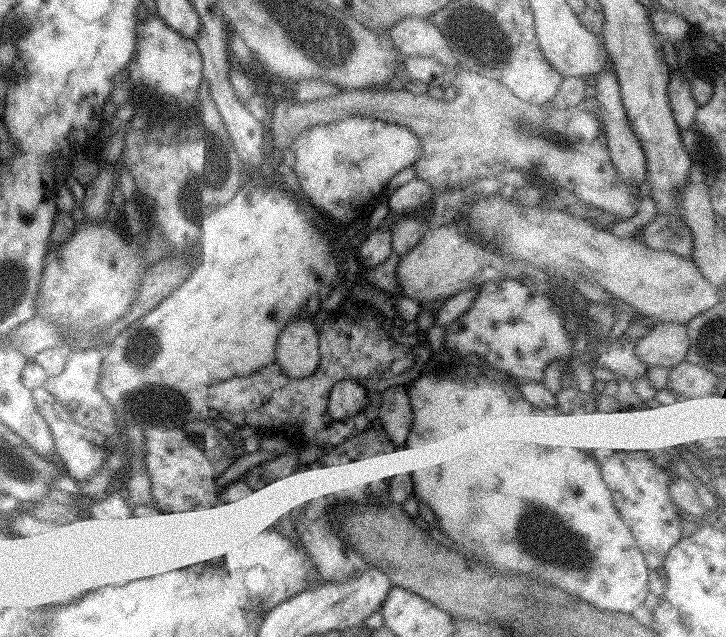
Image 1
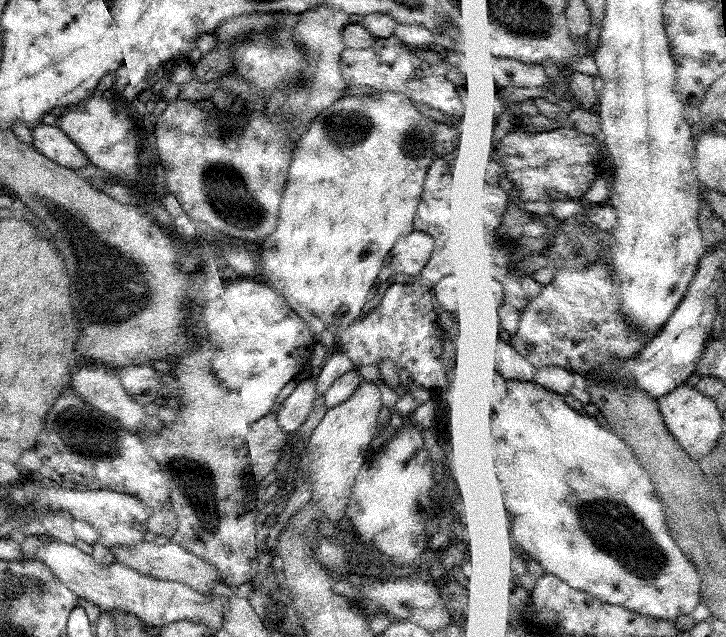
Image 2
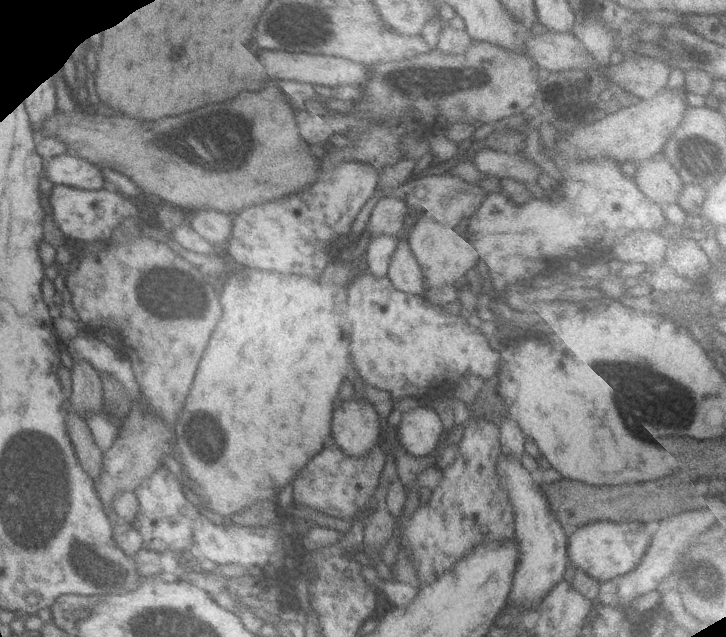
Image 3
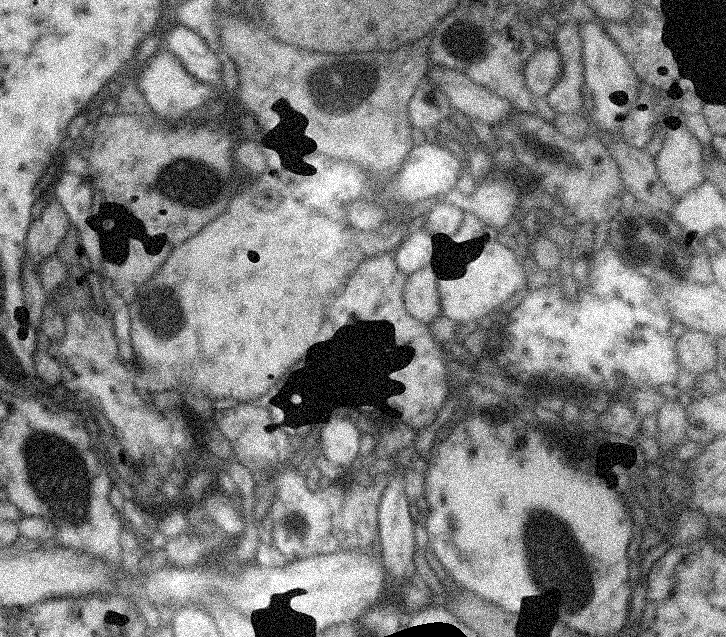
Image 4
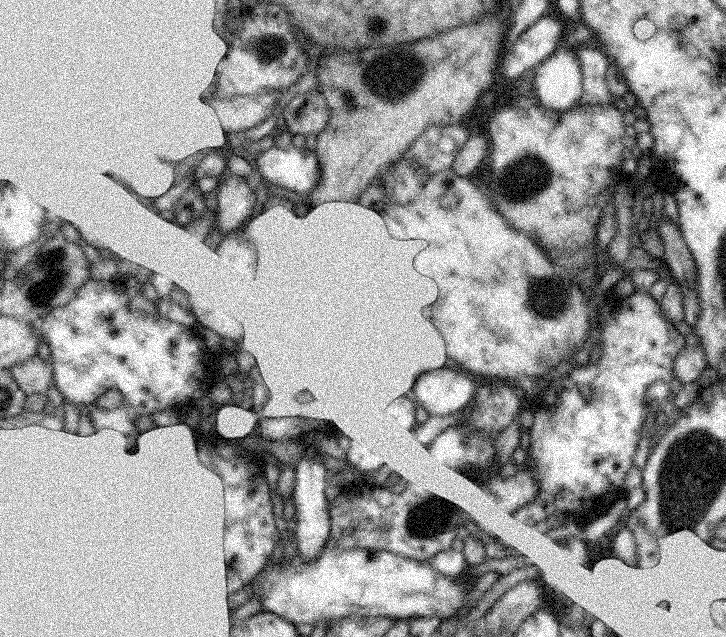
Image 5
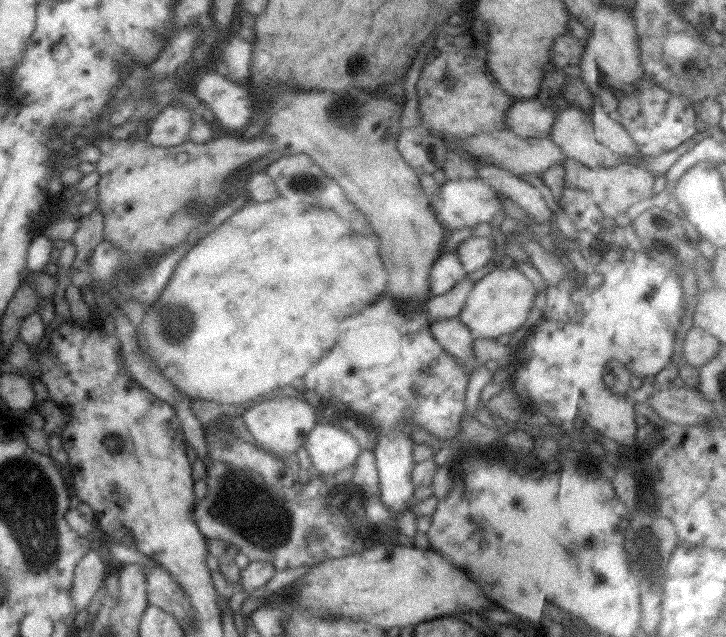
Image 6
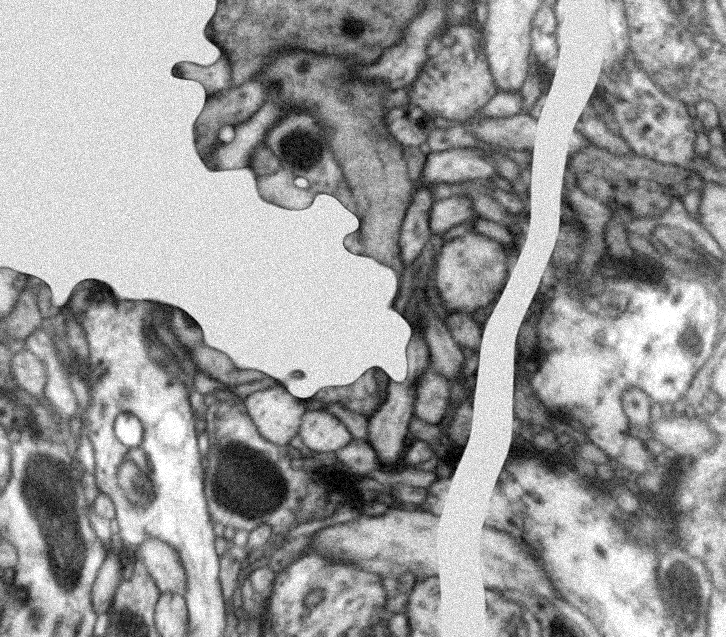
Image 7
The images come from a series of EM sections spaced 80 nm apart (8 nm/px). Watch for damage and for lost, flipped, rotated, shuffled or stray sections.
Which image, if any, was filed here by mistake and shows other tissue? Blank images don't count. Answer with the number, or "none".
none

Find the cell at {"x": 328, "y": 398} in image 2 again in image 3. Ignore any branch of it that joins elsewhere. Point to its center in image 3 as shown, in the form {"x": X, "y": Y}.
{"x": 405, "y": 273}

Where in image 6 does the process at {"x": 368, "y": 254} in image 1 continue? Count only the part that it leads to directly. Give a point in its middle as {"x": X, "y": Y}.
{"x": 448, "y": 273}

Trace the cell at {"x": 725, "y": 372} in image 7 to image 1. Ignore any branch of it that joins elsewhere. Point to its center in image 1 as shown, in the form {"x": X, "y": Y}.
{"x": 665, "y": 347}

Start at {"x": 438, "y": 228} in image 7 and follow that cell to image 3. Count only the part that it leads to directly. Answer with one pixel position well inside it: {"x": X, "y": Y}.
{"x": 389, "y": 215}

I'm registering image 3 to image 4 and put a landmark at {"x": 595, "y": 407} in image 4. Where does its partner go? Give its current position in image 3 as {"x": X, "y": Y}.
{"x": 601, "y": 268}

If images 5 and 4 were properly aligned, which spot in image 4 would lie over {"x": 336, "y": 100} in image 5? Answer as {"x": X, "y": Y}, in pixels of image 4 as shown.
{"x": 399, "y": 102}

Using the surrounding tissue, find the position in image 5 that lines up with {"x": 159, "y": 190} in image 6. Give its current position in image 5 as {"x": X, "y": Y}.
{"x": 560, "y": 159}

